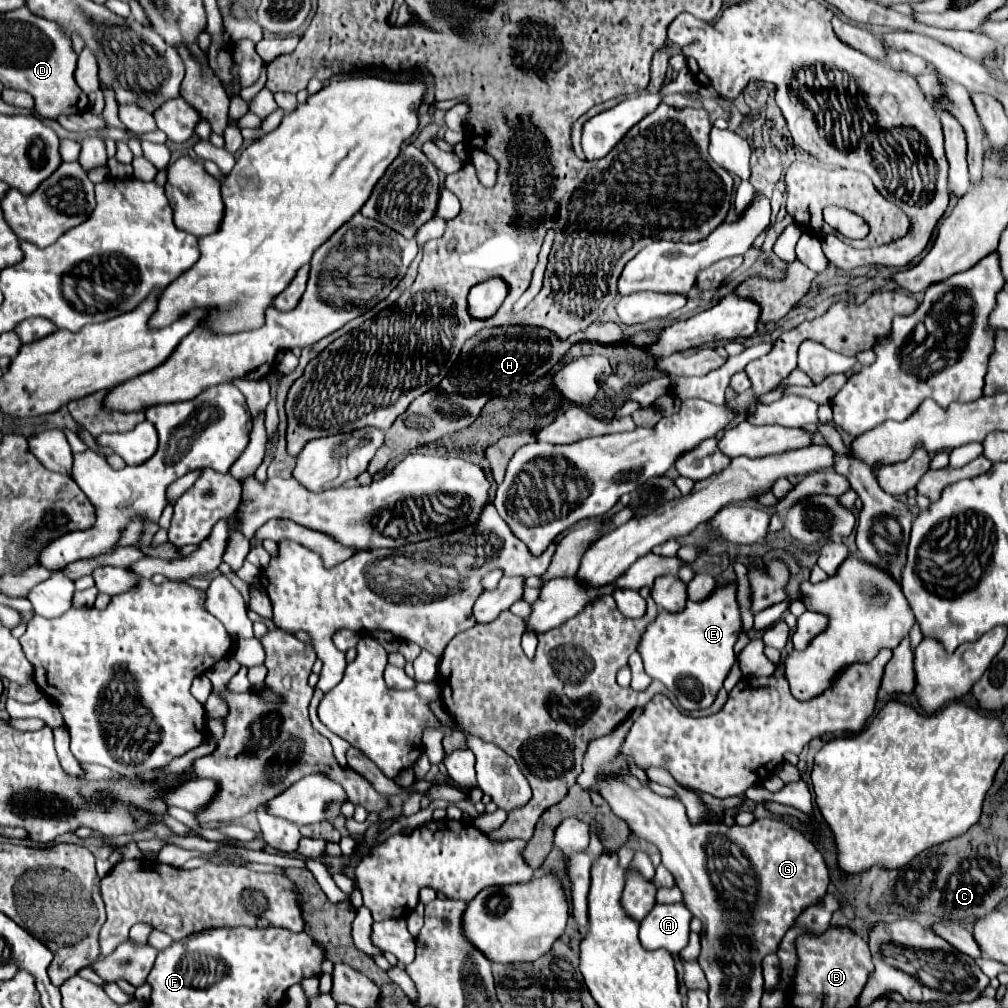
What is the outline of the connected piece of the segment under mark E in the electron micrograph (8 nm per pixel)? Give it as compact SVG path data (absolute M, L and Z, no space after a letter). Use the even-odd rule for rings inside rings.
M735 585L717 587L711 597L701 603L689 601L679 613L659 611L637 645L647 675L661 681L687 711L707 709L737 661L733 645L741 631L741 613L735 593ZM685 677L693 677L695 681L683 681Z

